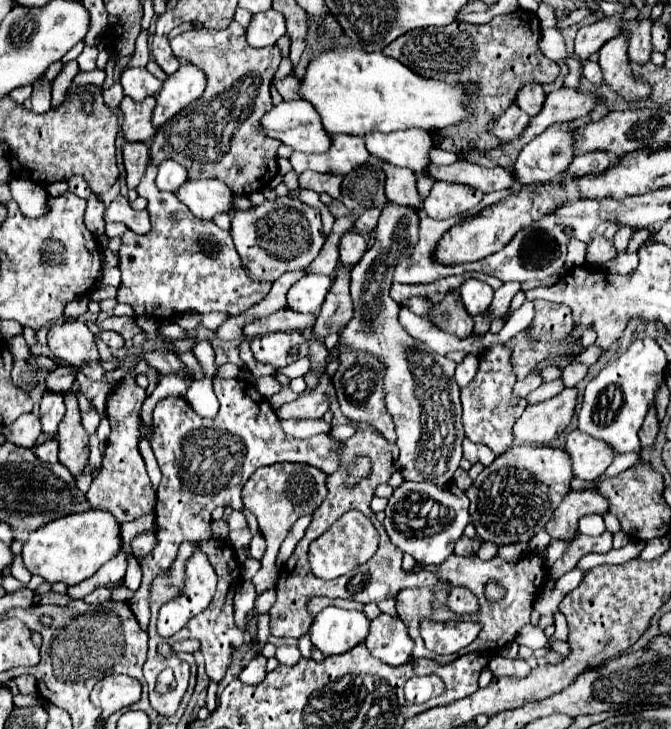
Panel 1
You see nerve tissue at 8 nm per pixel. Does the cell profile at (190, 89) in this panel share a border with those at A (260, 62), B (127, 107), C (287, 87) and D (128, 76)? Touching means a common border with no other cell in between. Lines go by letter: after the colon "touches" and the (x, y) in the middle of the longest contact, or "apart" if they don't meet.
A: touches (192, 101)
B: touches (153, 111)
C: apart
D: touches (159, 89)

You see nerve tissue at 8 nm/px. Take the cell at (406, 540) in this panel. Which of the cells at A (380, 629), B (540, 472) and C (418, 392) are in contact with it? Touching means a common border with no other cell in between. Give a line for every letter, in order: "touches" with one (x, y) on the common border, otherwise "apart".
A: apart
B: touches (469, 506)
C: touches (429, 481)

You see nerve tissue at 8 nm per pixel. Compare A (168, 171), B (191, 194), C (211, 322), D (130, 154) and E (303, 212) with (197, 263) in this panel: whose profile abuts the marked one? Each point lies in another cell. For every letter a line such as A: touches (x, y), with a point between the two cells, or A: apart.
A: touches (158, 187)
B: touches (189, 209)
C: touches (217, 311)
D: touches (144, 175)
E: touches (243, 264)

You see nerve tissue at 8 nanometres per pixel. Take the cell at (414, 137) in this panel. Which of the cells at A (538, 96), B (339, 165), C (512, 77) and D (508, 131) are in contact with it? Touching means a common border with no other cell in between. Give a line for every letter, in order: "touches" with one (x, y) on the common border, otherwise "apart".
A: apart
B: touches (366, 147)
C: touches (432, 139)
D: apart

